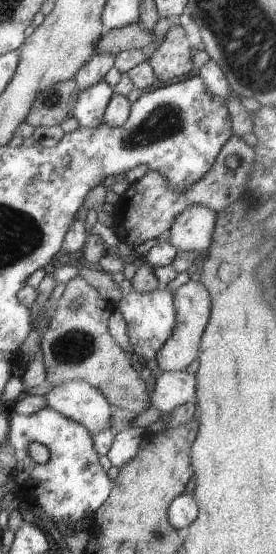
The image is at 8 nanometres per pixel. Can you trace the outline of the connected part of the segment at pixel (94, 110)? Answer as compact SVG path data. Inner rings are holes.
M103 80L78 91L71 97L69 117L73 117L80 127L94 128L101 124L103 112L114 94Z

